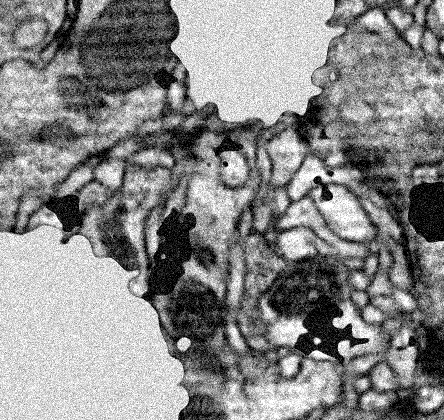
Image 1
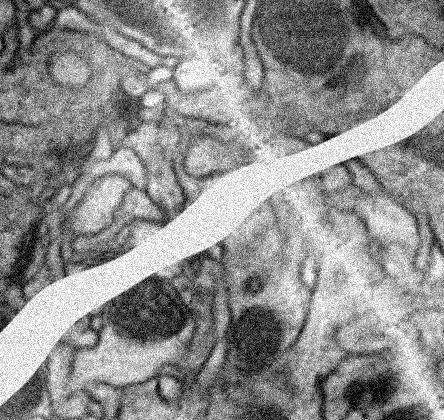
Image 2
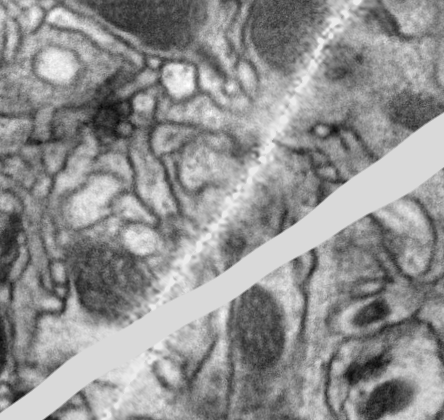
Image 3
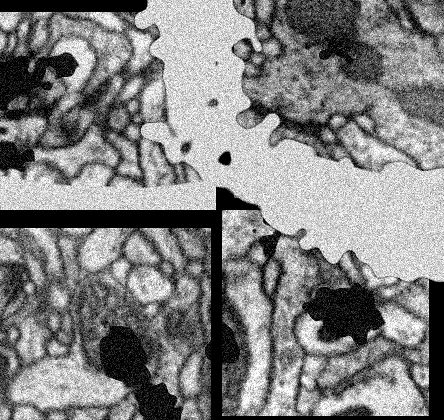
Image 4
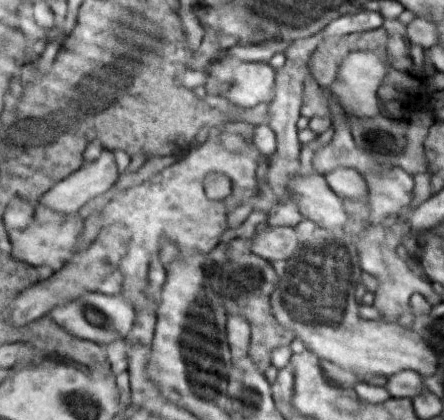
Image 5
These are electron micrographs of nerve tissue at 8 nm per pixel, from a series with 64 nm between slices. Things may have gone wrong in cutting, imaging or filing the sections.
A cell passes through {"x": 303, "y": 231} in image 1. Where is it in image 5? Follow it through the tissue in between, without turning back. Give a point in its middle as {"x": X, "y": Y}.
{"x": 276, "y": 244}

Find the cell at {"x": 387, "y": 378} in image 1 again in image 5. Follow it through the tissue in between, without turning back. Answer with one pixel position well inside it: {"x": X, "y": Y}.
{"x": 408, "y": 384}

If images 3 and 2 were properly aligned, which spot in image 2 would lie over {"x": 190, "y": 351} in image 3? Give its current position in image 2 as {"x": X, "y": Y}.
{"x": 188, "y": 366}

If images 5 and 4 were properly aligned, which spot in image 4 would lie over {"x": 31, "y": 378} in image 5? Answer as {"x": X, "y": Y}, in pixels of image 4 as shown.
{"x": 395, "y": 396}

